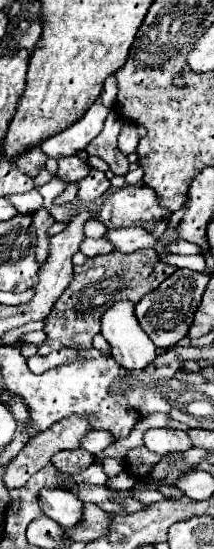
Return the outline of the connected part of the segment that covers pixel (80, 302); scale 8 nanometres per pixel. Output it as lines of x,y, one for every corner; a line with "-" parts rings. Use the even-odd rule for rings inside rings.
141,249
135,253
119,253
111,251
103,257
87,259
85,265
75,267
75,277
67,291
55,301
51,313
45,319
43,331
47,333
47,339
39,345
39,353
47,355
51,351
59,351
61,347
71,347
77,351
91,349
93,335
101,329
101,315
117,301
131,301
139,303
145,293
153,291
159,283
163,283
171,273
175,273
177,267
165,265
157,259
155,249

